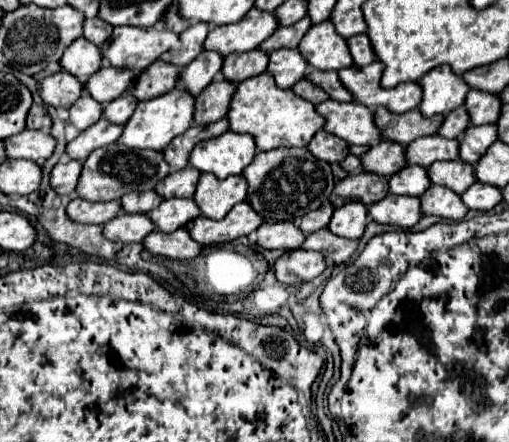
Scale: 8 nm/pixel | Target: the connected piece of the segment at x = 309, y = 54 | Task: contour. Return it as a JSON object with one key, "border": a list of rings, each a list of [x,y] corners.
{"border":[[[331,21],[313,25],[297,49],[303,59],[307,59],[307,63],[319,71],[339,71],[353,65],[347,43],[335,33]]]}

